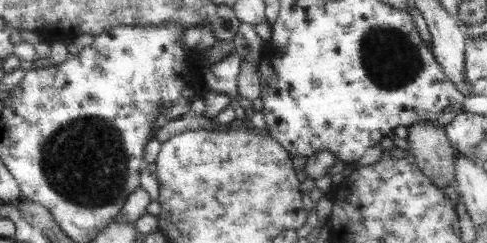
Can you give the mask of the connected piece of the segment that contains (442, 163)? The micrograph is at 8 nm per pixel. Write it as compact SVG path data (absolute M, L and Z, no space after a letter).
M437 118L407 127L409 152L421 171L442 190L455 185L455 151Z

